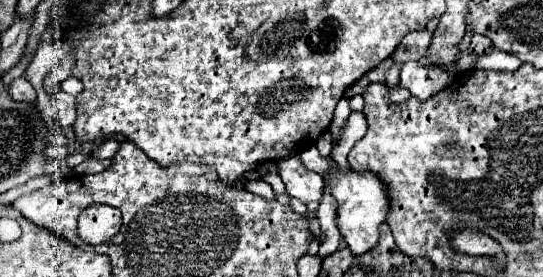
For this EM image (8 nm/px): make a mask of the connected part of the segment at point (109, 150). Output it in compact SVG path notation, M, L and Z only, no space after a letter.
M108 140L105 143L99 145L90 154L90 158L95 159L107 159L113 157L119 148L119 143L115 140Z

